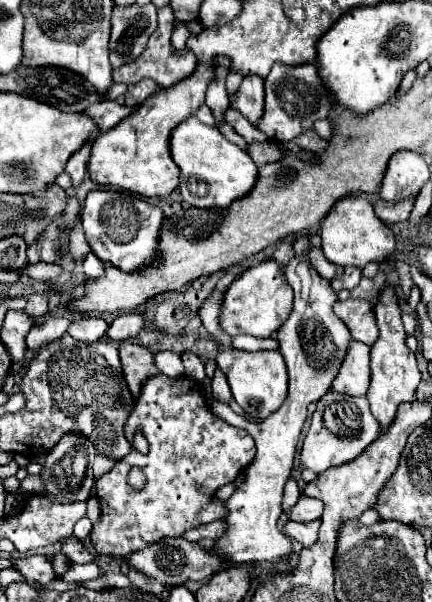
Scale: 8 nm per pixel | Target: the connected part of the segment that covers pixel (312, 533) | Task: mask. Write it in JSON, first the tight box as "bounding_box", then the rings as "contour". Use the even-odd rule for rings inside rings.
{"bounding_box":[285,519,319,547],"contour":[[[319,519],[309,521],[309,523],[297,523],[297,521],[287,521],[285,523],[285,531],[287,537],[299,541],[303,547],[311,545],[313,541],[317,541],[317,531],[319,531]]]}

